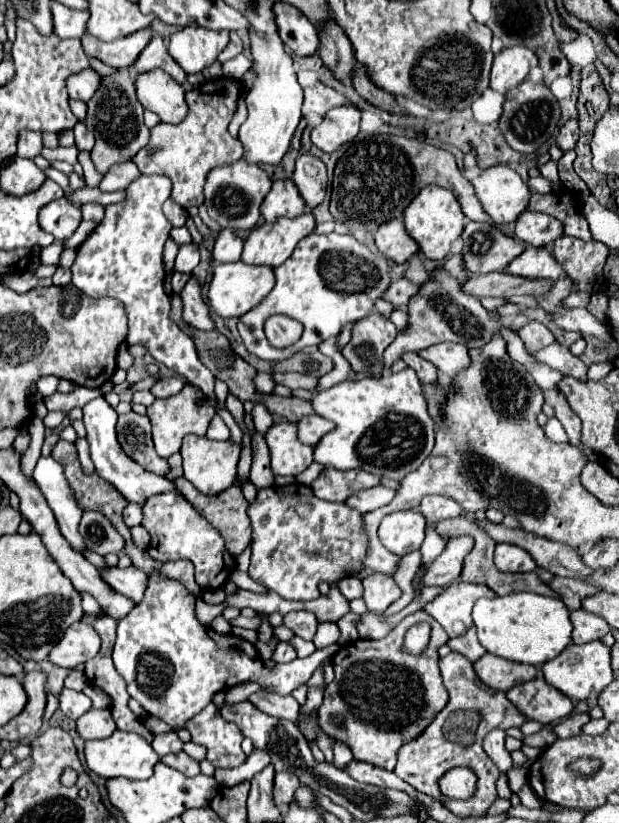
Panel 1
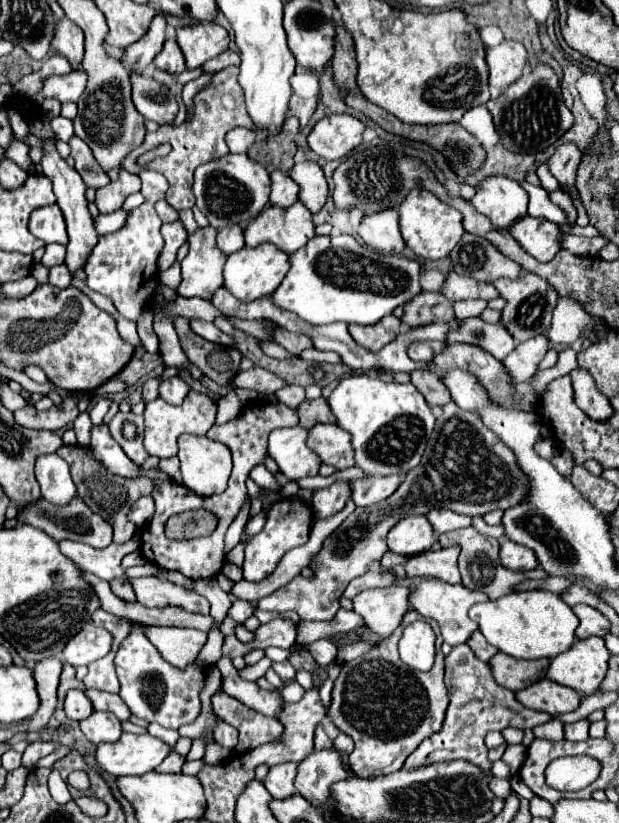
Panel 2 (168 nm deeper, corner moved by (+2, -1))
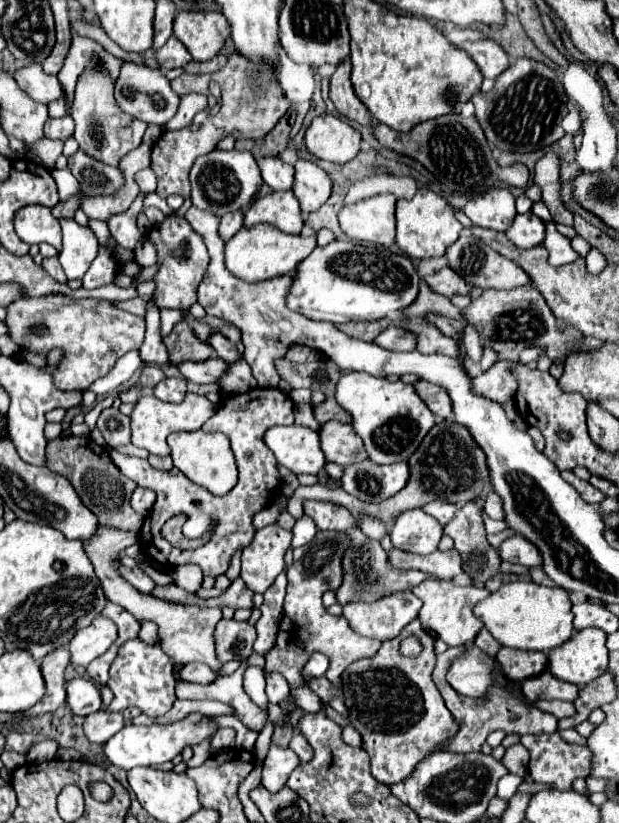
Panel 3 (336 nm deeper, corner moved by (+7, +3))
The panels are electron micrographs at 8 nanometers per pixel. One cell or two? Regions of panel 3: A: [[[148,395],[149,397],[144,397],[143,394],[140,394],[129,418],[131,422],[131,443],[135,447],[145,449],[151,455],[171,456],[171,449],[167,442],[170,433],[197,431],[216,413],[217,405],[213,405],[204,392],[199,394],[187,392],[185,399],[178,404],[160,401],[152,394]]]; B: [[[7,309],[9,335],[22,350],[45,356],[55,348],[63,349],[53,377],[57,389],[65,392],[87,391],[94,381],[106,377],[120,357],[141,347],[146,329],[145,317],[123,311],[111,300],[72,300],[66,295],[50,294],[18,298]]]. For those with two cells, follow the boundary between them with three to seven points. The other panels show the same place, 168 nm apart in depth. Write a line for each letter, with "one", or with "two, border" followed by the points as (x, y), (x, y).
A: one
B: one

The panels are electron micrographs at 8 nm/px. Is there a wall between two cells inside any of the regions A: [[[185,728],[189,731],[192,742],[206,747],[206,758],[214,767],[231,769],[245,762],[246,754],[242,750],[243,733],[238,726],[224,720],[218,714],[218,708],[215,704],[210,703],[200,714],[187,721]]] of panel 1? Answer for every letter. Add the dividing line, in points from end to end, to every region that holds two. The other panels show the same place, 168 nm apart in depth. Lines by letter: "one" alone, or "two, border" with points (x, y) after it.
A: one

